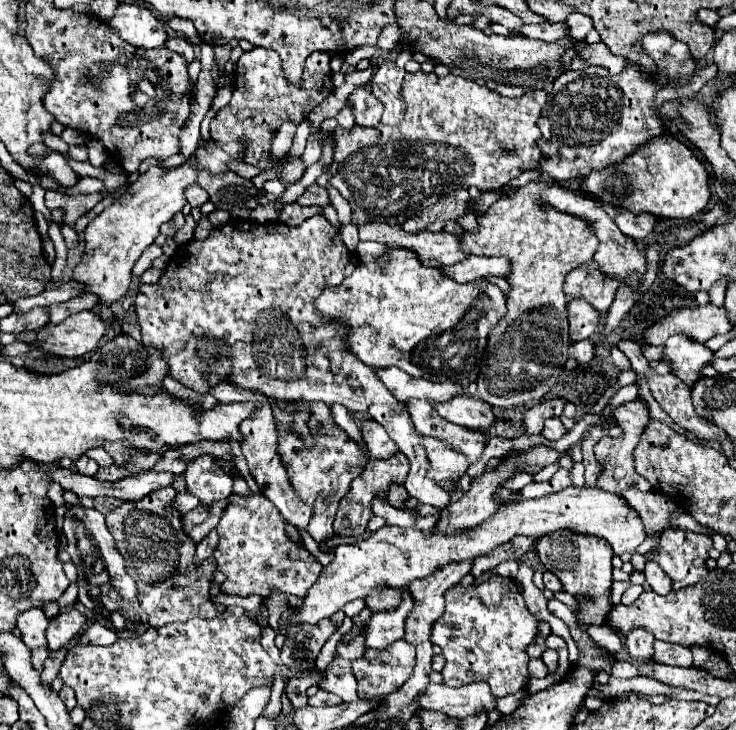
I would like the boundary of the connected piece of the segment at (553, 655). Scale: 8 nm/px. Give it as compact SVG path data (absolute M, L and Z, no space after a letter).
M547 648L542 655L542 660L547 666L547 674L553 676L558 668L558 652Z

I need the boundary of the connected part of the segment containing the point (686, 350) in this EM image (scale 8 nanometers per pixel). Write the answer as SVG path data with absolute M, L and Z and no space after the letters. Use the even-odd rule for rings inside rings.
M687 334L671 336L665 342L663 354L665 354L663 360L673 362L671 372L675 372L687 386L691 386L699 378L701 368L707 366L713 356L713 352L705 344L695 342Z

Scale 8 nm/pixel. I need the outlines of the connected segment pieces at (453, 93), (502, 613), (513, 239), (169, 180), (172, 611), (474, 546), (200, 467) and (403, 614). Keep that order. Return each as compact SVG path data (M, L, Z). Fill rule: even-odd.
M415 72L415 74L405 74L405 80L403 80L403 86L401 86L401 96L407 104L405 108L405 116L403 120L397 124L397 126L383 126L379 124L377 128L365 128L365 126L359 126L355 124L353 128L345 130L345 128L337 128L333 130L331 134L323 134L323 130L319 130L315 134L315 138L321 142L321 146L325 146L329 140L333 142L333 162L329 166L325 166L325 172L331 174L329 178L329 186L337 188L339 194L351 204L351 210L353 210L353 220L355 222L369 222L369 218L377 218L377 222L393 222L393 224L403 224L407 218L411 218L413 214L437 204L445 194L449 192L457 192L461 188L469 188L469 186L477 186L481 192L485 190L497 190L497 188L503 188L509 180L513 180L515 176L519 176L523 170L533 170L533 168L539 168L539 158L541 158L541 150L537 150L537 140L541 138L539 134L539 128L537 128L537 120L541 116L541 110L547 102L547 92L545 90L533 90L533 92L527 92L519 98L505 98L501 94L497 94L495 90L487 88L487 86L479 86L475 84L473 80L465 80L465 78L459 78L459 76L445 76L445 78L437 78L435 72Z
M491 576L483 584L455 584L445 592L445 612L433 624L431 642L443 650L443 656L447 660L441 672L447 686L459 688L485 680L491 686L491 692L501 698L515 694L527 686L527 646L535 636L537 618L527 610L515 580Z
M529 182L527 186L521 186L517 190L513 190L513 194L505 194L505 198L499 198L477 222L479 222L479 232L477 234L471 234L471 232L463 232L461 236L461 242L463 242L463 250L465 252L471 252L471 254L479 254L479 256L507 256L513 264L511 268L511 274L507 276L507 282L511 284L511 292L507 294L507 314L505 318L491 330L491 336L489 336L489 346L487 346L487 352L485 352L485 364L481 366L481 376L477 380L477 386L479 386L479 398L489 402L491 406L495 408L513 408L517 404L525 404L525 402L535 402L535 400L541 400L551 388L553 384L557 382L565 362L567 362L567 348L569 348L569 324L567 324L567 310L565 310L565 304L567 304L567 298L563 296L563 282L565 282L565 276L579 268L579 264L587 264L593 260L593 254L597 250L597 236L593 234L593 230L589 230L589 222L585 222L583 218L573 218L573 214L561 214L559 210L549 210L549 206L541 206L541 202L537 202L537 194L541 194L541 190L545 190L545 186L549 186L549 182Z
M199 138L197 152L175 168L165 166L151 166L145 174L139 176L137 182L131 184L131 188L117 200L113 206L105 208L91 226L85 228L85 256L83 262L75 268L75 280L83 282L87 288L85 292L95 292L99 296L99 304L107 306L123 298L129 290L131 282L131 268L143 254L147 246L153 244L153 240L159 234L161 224L171 222L177 212L183 210L185 202L185 188L191 184L197 184L197 170L207 168L211 174L227 174L233 172L231 164L245 162L245 146L237 154L229 154L221 150L213 138Z
M163 488L139 502L123 502L113 508L105 520L107 528L113 534L115 546L127 562L129 574L137 576L137 600L149 616L151 626L163 626L169 622L185 622L195 616L213 618L225 610L225 606L211 600L211 580L217 570L213 556L201 564L195 564L197 544L181 528L181 514L173 510L173 498L177 490ZM183 576L183 588L169 586L167 580Z
M567 486L559 492L551 492L541 498L523 500L523 506L515 502L505 504L493 516L481 522L481 526L475 526L473 530L457 530L453 534L383 526L369 540L355 544L339 544L335 548L333 562L323 566L317 582L309 588L305 602L299 606L299 614L293 616L291 622L319 622L321 618L333 616L347 602L365 598L365 594L371 594L377 588L393 586L403 590L413 580L429 578L435 570L447 564L485 556L501 544L509 542L517 534L541 538L555 530L571 530L575 534L601 536L611 544L613 552L619 556L623 552L633 552L645 540L645 528L639 514L633 508L629 508L629 504L623 498L587 486Z
M203 454L203 456L195 458L193 462L189 462L189 466L187 466L185 474L183 474L183 478L187 482L187 490L191 494L195 494L201 500L201 504L207 504L207 506L213 504L215 500L231 496L233 494L233 482L235 482L235 478L241 476L235 466L231 466L231 470L223 470L217 462L219 462L219 458L215 458L211 454Z
M405 590L401 606L397 606L397 610L387 610L387 612L377 612L371 616L371 622L367 626L367 640L365 646L367 648L385 648L391 642L403 638L405 634L405 620L409 616L409 612L415 608L415 600L411 596L409 590Z

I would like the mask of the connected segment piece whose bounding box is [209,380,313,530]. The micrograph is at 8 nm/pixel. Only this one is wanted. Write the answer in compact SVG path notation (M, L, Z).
M221 380L219 384L213 384L211 390L209 390L211 396L215 396L219 402L223 404L231 404L231 402L253 402L257 404L257 410L253 412L251 418L243 420L239 430L243 434L243 440L241 440L241 450L243 450L243 456L249 464L249 472L251 476L257 480L257 484L261 486L261 492L265 498L269 498L277 510L283 514L283 518L293 524L295 528L307 528L309 524L309 518L313 514L313 510L303 504L295 494L293 494L293 488L289 484L289 478L287 478L287 472L279 460L279 454L277 454L277 430L275 430L275 422L273 422L273 414L271 414L271 404L269 404L269 398L265 398L265 394L253 394L251 390L243 390L241 386L237 386L235 382L229 382L229 380Z

